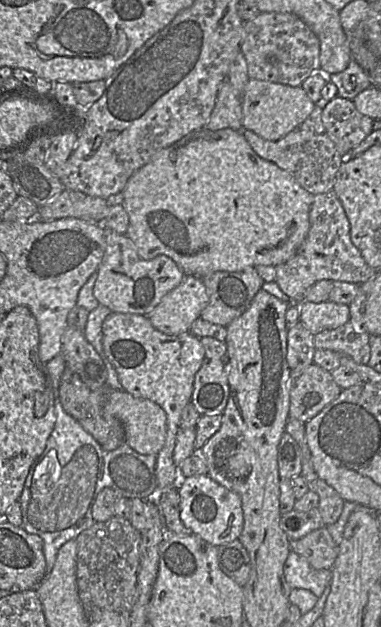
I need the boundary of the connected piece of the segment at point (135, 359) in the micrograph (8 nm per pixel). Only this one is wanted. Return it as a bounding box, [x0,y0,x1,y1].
[103,313,205,490]

